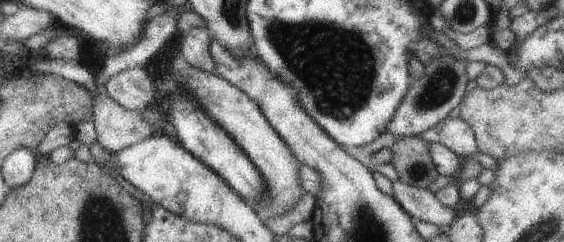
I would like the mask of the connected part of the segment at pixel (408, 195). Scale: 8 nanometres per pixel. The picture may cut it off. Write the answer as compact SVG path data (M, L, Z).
M398 179L391 182L392 198L408 213L412 220L424 221L439 226L448 226L453 220L455 212L442 206L428 189L401 183Z

